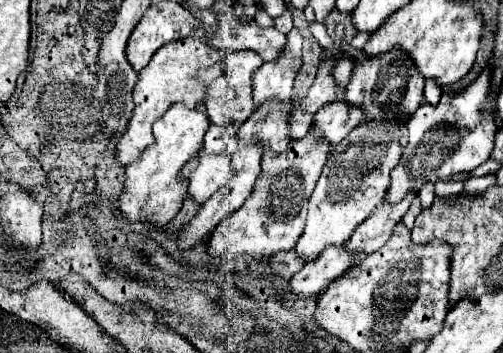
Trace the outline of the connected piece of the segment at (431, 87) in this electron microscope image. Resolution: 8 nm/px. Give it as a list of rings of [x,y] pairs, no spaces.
[[[429,78],[429,80],[425,82],[425,100],[427,100],[429,104],[437,104],[439,98],[441,98],[441,92],[443,92],[443,88],[439,86],[437,80]]]

